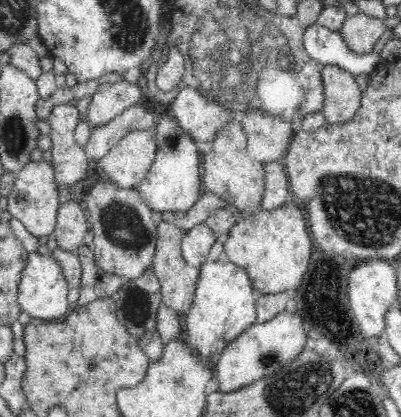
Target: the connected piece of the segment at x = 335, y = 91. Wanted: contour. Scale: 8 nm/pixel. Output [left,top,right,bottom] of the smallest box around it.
[321,65,361,122]

